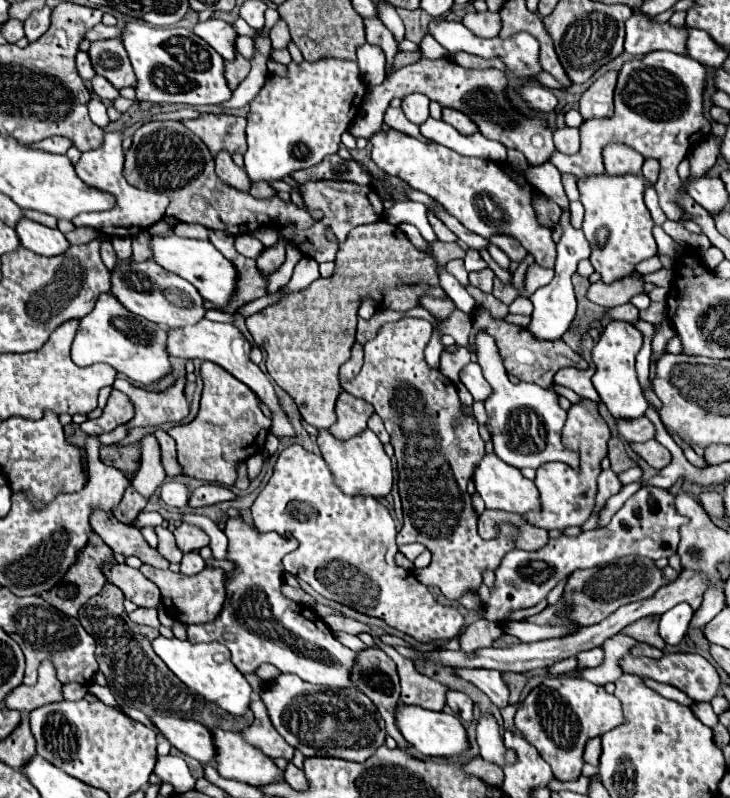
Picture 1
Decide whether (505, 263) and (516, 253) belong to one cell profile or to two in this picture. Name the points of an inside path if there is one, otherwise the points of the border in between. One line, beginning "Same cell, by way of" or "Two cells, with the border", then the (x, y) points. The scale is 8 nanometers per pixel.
Two cells, with the border (490, 243), (505, 252), (514, 265)

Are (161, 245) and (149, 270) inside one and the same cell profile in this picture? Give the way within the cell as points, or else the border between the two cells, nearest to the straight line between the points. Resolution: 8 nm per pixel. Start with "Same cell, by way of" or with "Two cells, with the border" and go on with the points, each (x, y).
Two cells, with the border (152, 259), (156, 260), (157, 264), (160, 264), (166, 271), (173, 272), (173, 274), (188, 280), (197, 288), (206, 301)

